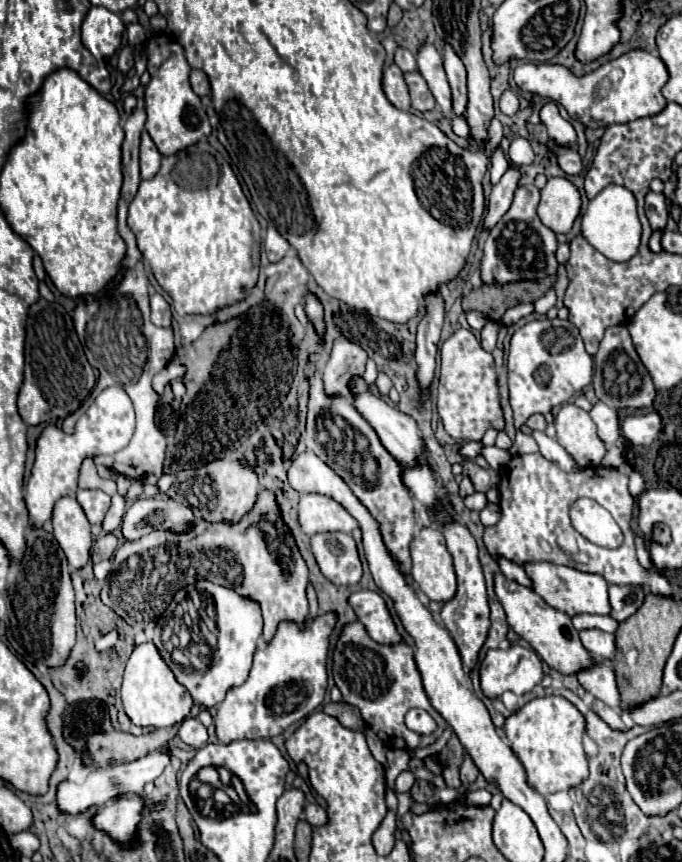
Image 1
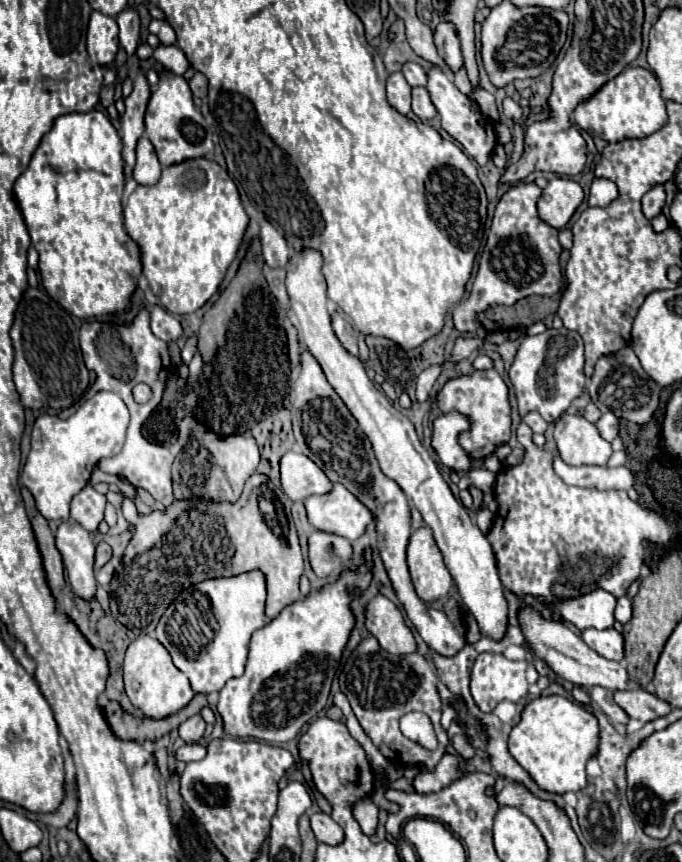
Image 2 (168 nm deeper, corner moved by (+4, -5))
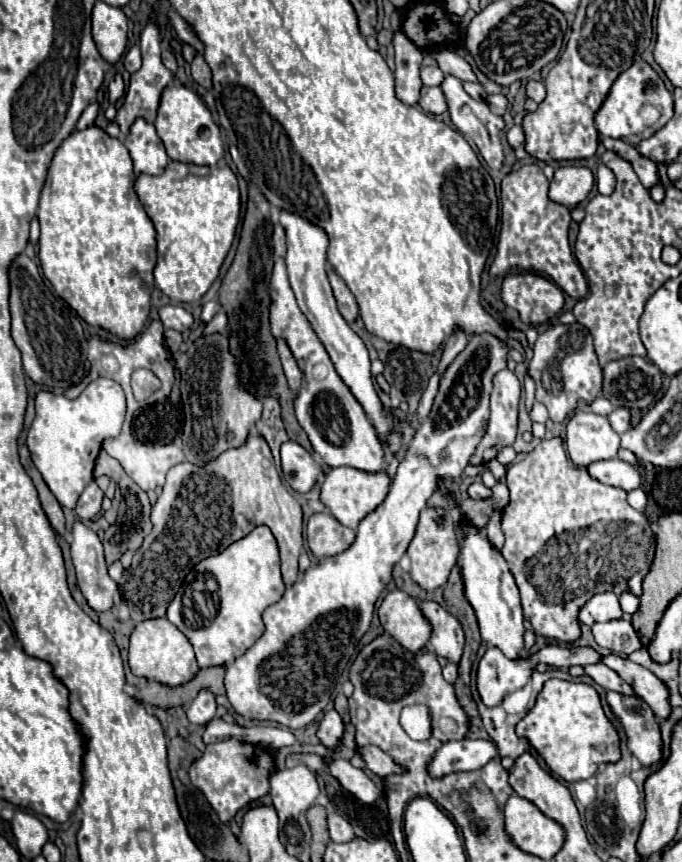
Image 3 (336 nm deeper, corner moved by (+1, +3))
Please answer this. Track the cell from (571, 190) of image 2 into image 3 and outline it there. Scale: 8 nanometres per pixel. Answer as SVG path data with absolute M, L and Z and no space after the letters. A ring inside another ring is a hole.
M561 166L551 180L549 198L561 206L575 208L593 188L593 174L585 166Z

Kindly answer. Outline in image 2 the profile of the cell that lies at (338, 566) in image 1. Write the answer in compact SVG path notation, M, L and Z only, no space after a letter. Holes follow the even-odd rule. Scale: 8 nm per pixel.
M314 530L310 534L308 552L312 570L320 578L328 578L334 570L346 566L352 560L352 544L338 534L322 530Z

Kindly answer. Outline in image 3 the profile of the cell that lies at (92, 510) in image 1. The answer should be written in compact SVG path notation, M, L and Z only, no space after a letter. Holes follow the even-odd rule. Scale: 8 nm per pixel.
M91 482L91 484L83 490L83 494L79 496L79 502L77 502L77 508L75 508L77 516L83 518L83 520L95 520L95 518L101 514L103 496L105 496L103 490L101 490L95 482Z

